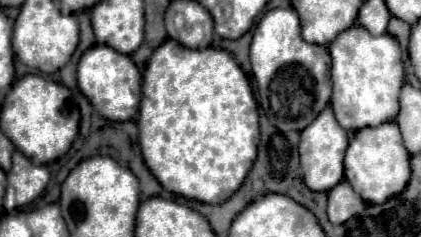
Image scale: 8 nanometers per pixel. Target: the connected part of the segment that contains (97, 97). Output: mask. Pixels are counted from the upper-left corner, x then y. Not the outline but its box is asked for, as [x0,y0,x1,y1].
[77,46,141,122]

